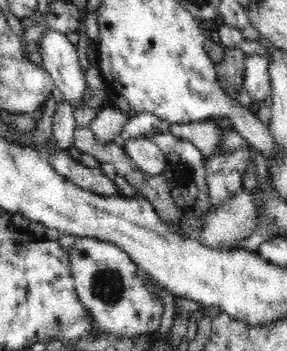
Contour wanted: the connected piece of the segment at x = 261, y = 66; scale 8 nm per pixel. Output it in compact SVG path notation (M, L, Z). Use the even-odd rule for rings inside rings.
M248 55L245 61L243 88L255 101L263 101L271 95L271 81L268 78L268 59L260 55Z

